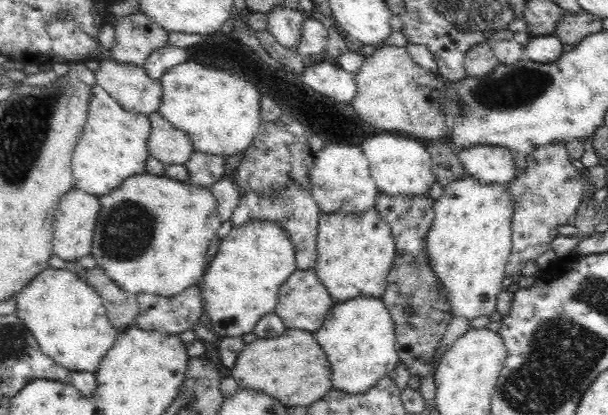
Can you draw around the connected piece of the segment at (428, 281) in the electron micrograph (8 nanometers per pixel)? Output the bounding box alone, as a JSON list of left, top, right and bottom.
[373,194,451,377]

